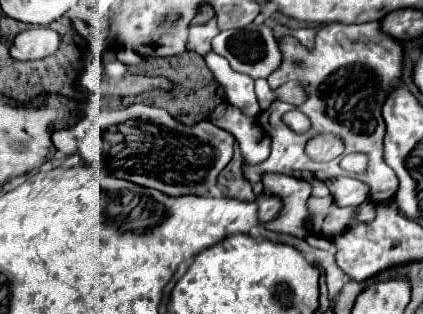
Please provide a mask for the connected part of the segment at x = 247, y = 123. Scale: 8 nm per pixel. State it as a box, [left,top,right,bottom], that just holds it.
[209,103,269,167]

